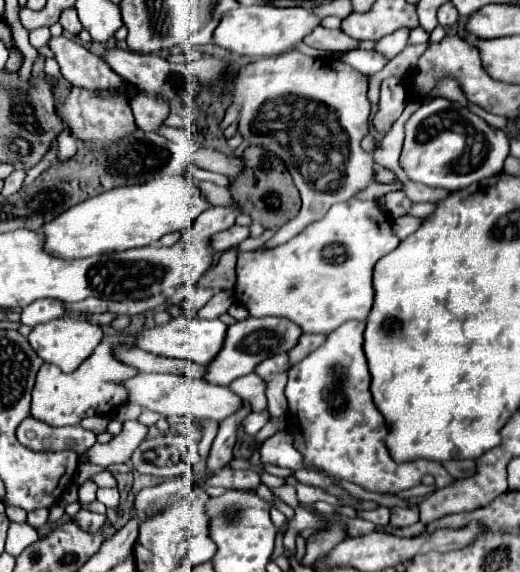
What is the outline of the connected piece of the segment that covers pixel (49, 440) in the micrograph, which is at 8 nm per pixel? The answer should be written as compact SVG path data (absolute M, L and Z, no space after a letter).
M28 417L16 431L22 445L34 451L60 451L74 449L76 453L88 451L96 443L96 435L92 431L74 427L50 427L38 419Z

